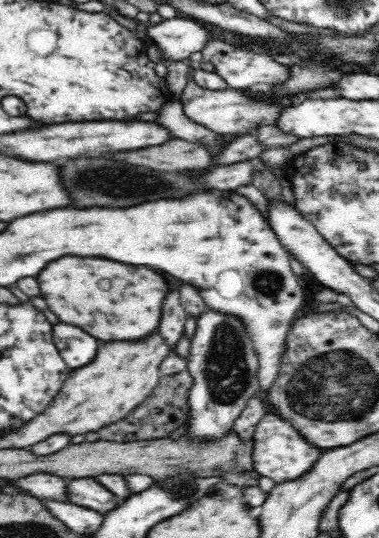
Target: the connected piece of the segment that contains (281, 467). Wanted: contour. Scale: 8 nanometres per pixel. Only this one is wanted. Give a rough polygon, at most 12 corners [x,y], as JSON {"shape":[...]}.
{"shape":[[267,413],[253,433],[256,473],[296,479],[320,449],[282,416]]}

